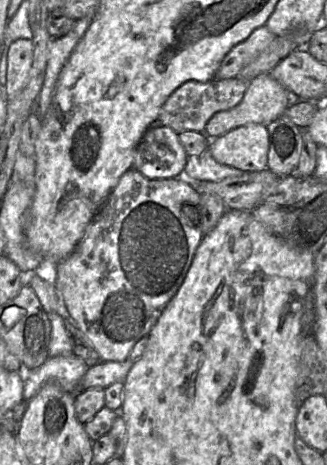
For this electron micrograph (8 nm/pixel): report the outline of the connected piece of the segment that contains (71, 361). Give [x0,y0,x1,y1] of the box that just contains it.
[21,354,89,401]

